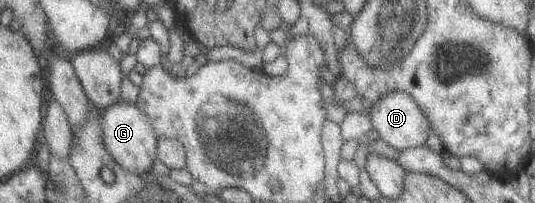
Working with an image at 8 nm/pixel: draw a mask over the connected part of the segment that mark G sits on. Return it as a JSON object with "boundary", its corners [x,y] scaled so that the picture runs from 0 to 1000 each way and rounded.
{"boundary":[[[228,493],[191,547],[191,581],[187,581],[191,724],[236,857],[264,867],[264,857],[282,837],[282,813],[292,793],[293,685],[284,626],[280,626],[280,601],[275,591],[273,571],[254,527],[254,512],[239,512]]]}

